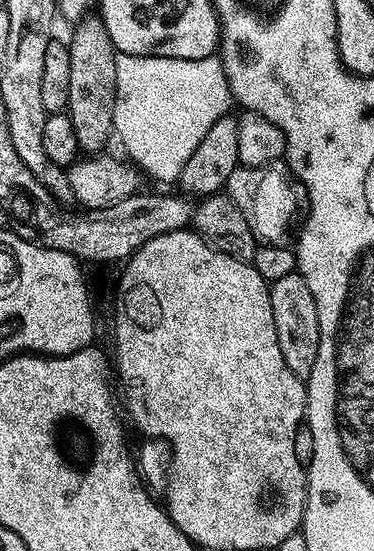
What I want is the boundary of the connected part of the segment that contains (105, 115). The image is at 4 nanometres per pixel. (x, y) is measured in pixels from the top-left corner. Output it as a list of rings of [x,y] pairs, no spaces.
[[[100,20],[84,21],[73,34],[73,39],[68,39],[67,45],[71,56],[71,96],[69,97],[68,115],[71,125],[75,128],[75,140],[78,151],[85,156],[97,156],[108,144],[109,138],[114,137],[113,121],[115,120],[115,100],[119,97],[119,83],[115,80],[115,60],[119,51],[113,46],[111,36],[107,32],[105,23]]]

